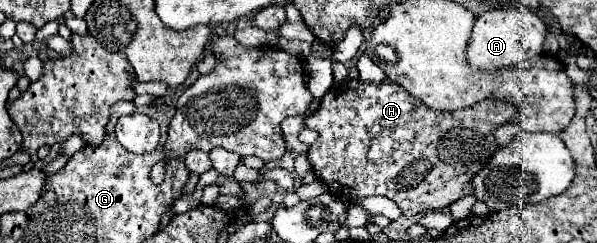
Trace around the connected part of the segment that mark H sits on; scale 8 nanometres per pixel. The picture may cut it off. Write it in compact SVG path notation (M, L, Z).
M345 79L325 93L319 109L307 119L307 127L319 133L319 139L309 147L307 157L315 175L327 185L329 193L345 205L363 197L383 195L393 199L401 207L403 215L415 217L427 211L445 209L457 199L473 193L469 181L481 167L485 167L497 149L493 135L495 129L511 117L511 105L495 99L485 99L473 107L457 111L433 111L389 79L377 85L369 85L359 79Z

